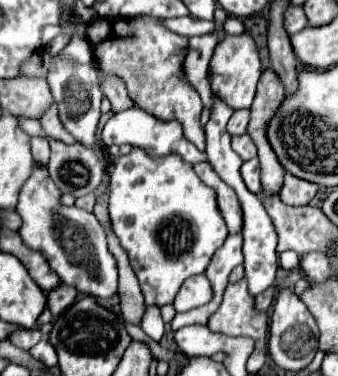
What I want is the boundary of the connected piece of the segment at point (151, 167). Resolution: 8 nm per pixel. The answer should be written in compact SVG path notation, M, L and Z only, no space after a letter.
M133 149L129 155L119 157L111 173L109 213L111 213L113 231L119 237L121 247L127 251L131 267L139 279L145 303L153 307L163 307L167 303L173 303L183 281L187 277L205 273L213 253L227 239L227 225L217 209L215 191L207 187L195 175L193 167L177 155L151 159L143 149Z

